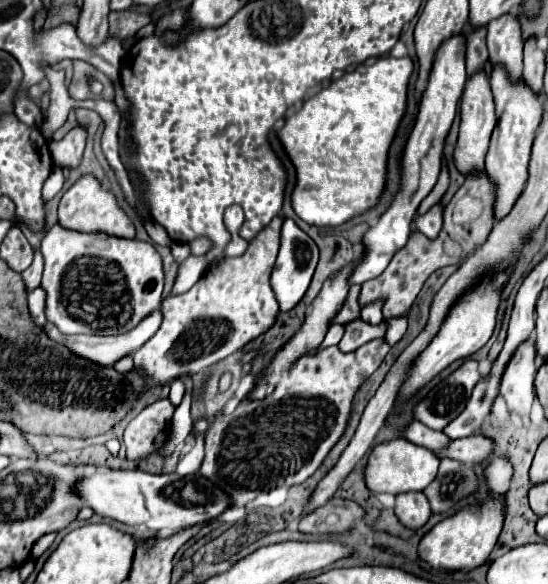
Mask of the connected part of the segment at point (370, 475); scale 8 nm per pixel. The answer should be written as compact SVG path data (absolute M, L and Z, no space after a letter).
M393 440L393 442L379 444L373 450L367 470L365 470L365 480L373 494L389 492L389 494L397 496L403 492L423 492L427 488L427 484L435 480L439 462L441 460L423 446L417 446L409 440Z

